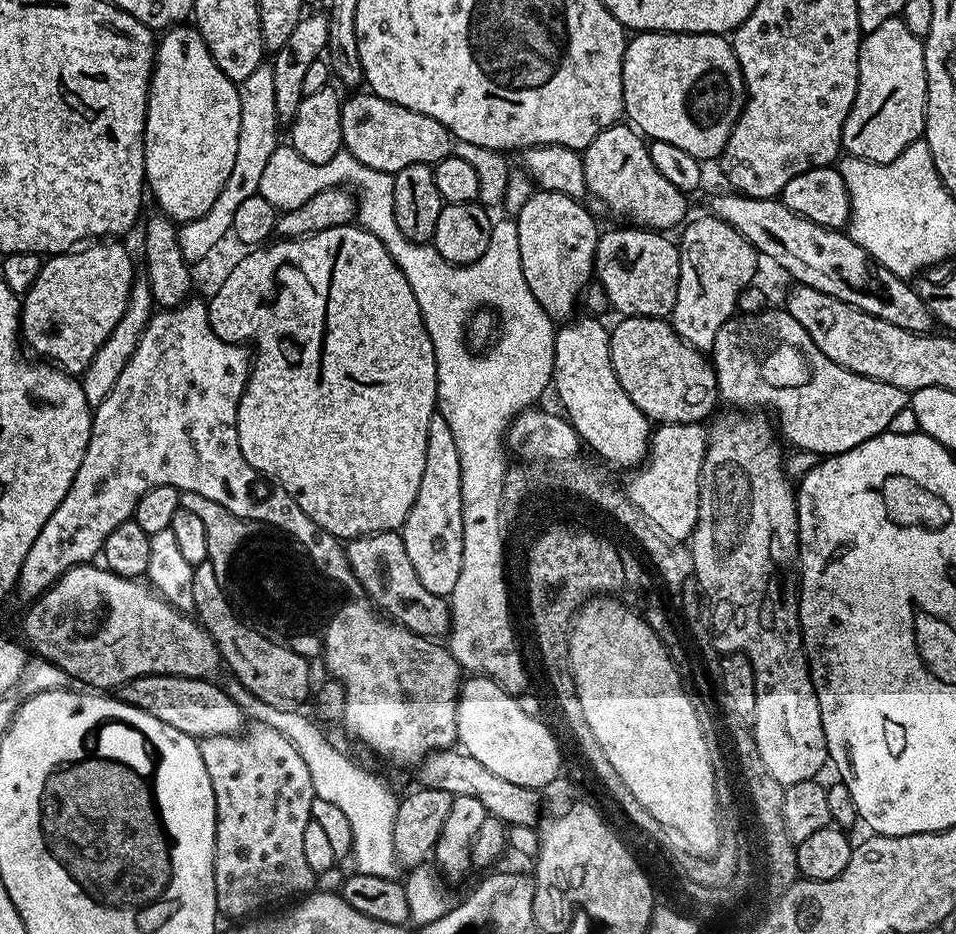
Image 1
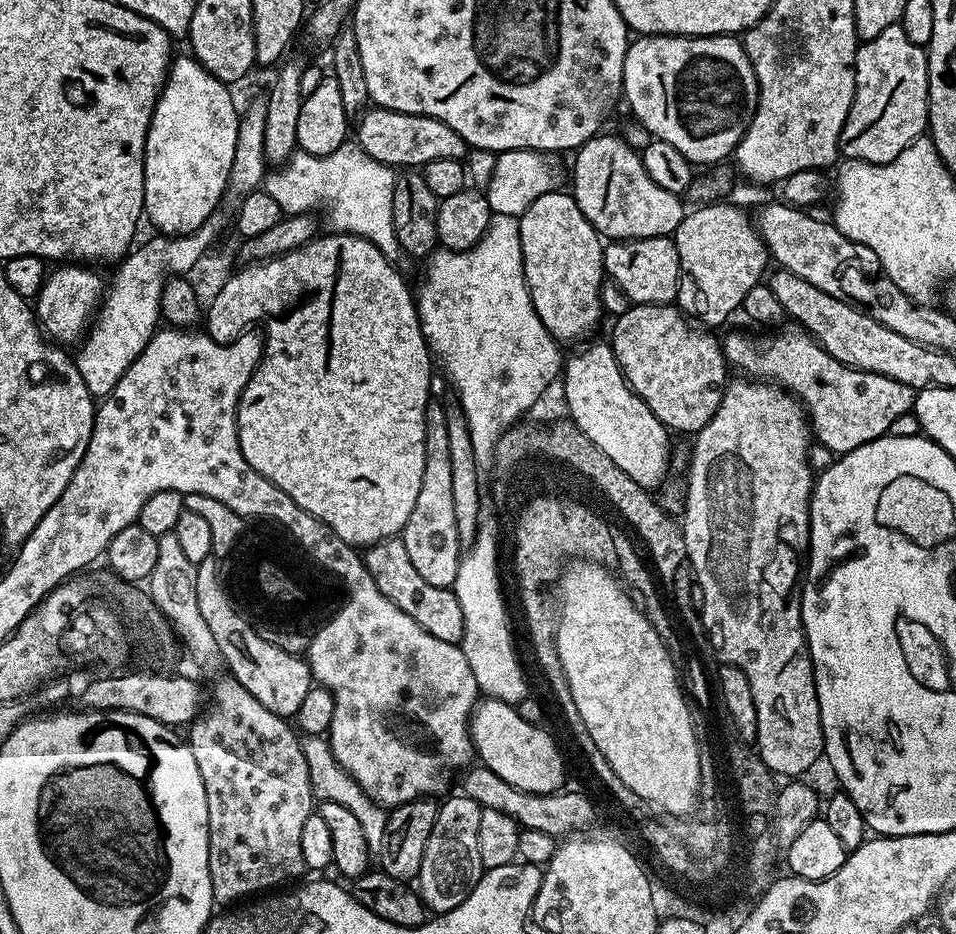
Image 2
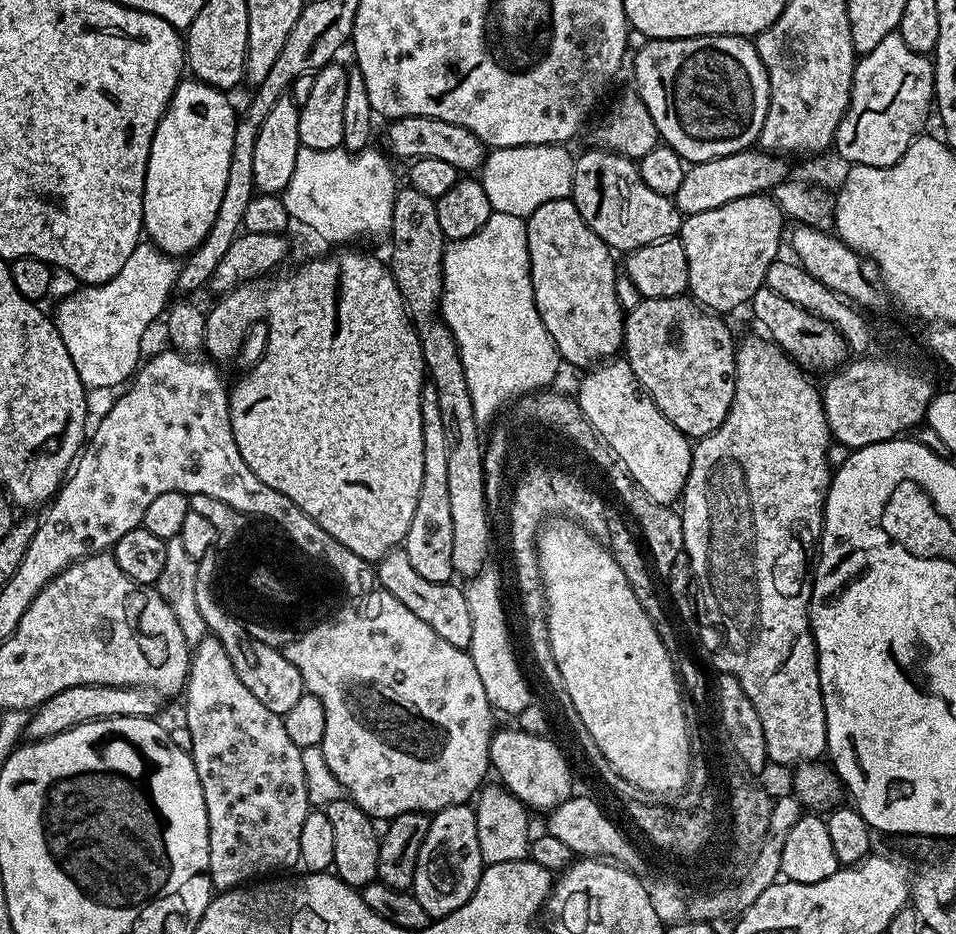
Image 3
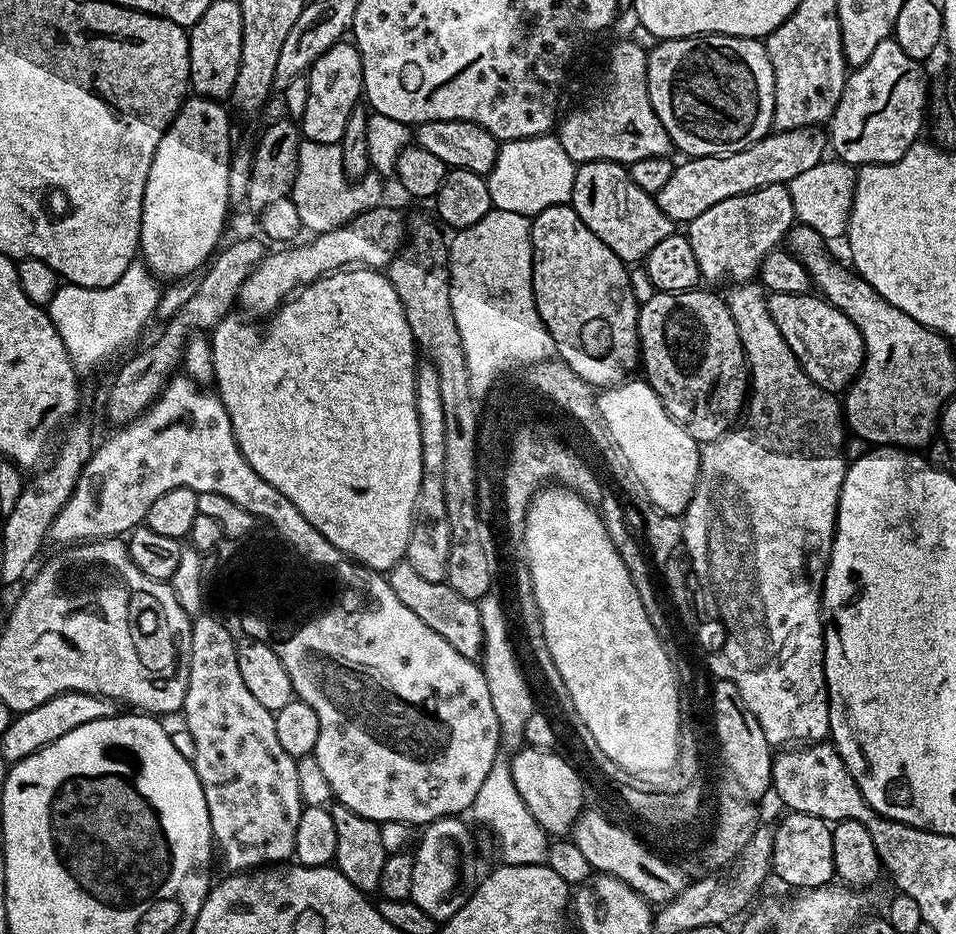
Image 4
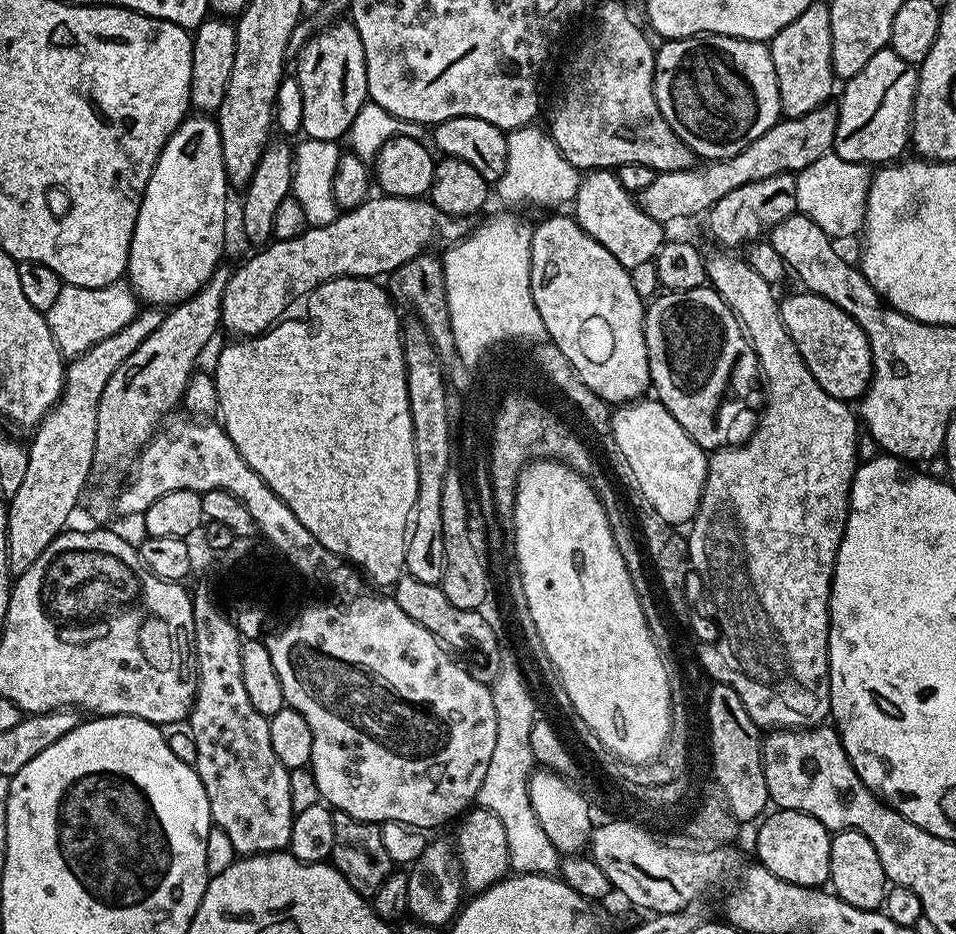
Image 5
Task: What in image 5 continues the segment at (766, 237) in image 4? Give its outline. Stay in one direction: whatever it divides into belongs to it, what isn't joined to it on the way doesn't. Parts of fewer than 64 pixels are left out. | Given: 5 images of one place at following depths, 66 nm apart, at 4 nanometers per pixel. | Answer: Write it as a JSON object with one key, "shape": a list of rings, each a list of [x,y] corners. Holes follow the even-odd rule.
{"shape":[[[783,172],[770,178],[762,178],[758,182],[746,182],[746,186],[738,186],[738,190],[730,190],[726,198],[718,198],[714,207],[706,213],[708,232],[717,240],[717,245],[728,250],[736,250],[739,244],[751,245],[759,241],[763,234],[771,233],[778,222],[793,215],[796,206],[796,176]]]}

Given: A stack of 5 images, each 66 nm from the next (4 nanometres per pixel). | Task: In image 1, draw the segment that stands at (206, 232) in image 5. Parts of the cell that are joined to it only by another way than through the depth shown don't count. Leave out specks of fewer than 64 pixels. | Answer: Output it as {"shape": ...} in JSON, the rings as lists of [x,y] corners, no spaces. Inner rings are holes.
{"shape":[[[184,34],[169,40],[172,41],[168,49],[163,49],[162,67],[148,103],[144,130],[144,195],[151,215],[162,218],[179,230],[202,222],[202,218],[214,210],[218,194],[222,194],[230,166],[234,166],[234,142],[238,142],[238,102],[233,85],[227,84],[210,67],[195,40]]]}

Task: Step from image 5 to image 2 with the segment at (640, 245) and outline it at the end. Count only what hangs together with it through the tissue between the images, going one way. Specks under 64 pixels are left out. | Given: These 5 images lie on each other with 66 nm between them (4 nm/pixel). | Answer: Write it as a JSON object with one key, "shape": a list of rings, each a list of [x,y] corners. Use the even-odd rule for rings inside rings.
{"shape":[[[604,135],[591,136],[581,148],[575,149],[576,161],[572,164],[570,194],[576,200],[576,205],[582,210],[584,217],[596,227],[601,237],[609,241],[630,241],[655,236],[671,237],[686,215],[685,201],[677,193],[662,190],[662,186],[658,186],[658,182],[654,182],[654,178],[646,174],[646,166],[637,149],[630,147],[619,135]]]}

